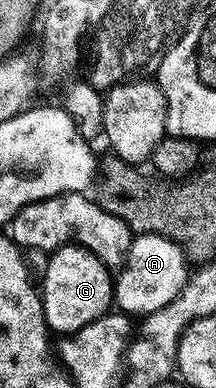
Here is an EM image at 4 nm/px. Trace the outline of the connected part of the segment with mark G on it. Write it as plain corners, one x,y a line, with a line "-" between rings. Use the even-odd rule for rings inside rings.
68,244
59,247
50,255
47,267
43,270
43,286
41,285
41,297
43,300
43,315
47,321
48,331
59,333
59,336
75,334
81,328
85,328
90,322
97,322
99,318
108,313
113,306
113,274
108,270
93,252
89,252
83,246

